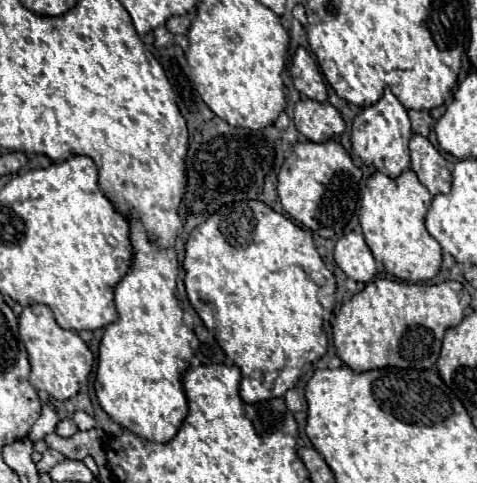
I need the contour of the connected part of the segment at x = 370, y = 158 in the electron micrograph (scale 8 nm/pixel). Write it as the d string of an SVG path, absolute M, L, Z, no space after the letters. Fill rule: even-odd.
M386 89L378 103L362 109L352 121L352 135L350 135L352 155L358 157L364 165L374 165L378 171L394 179L402 171L410 169L410 151L408 151L410 137L412 137L412 129L410 129L408 113L400 105L400 101L392 95L392 91Z

